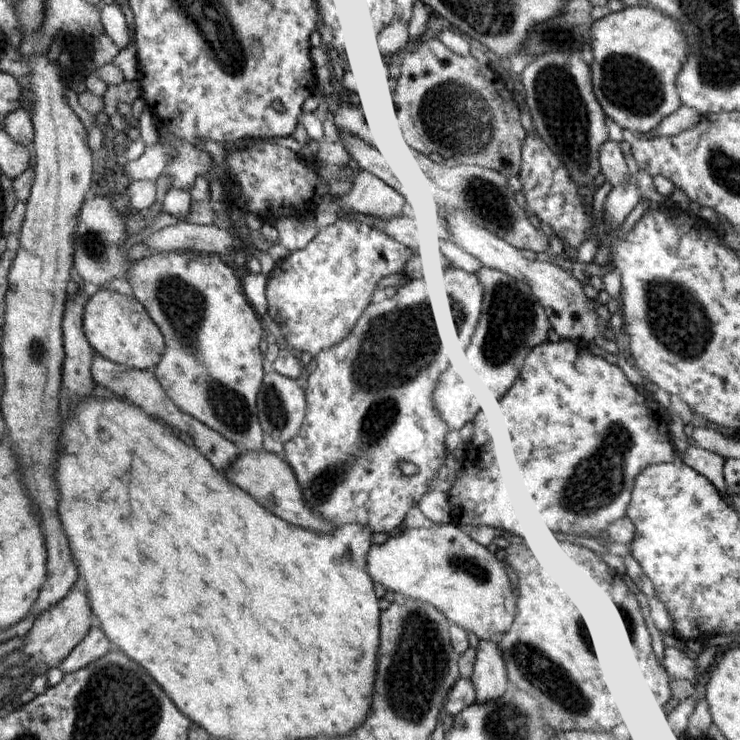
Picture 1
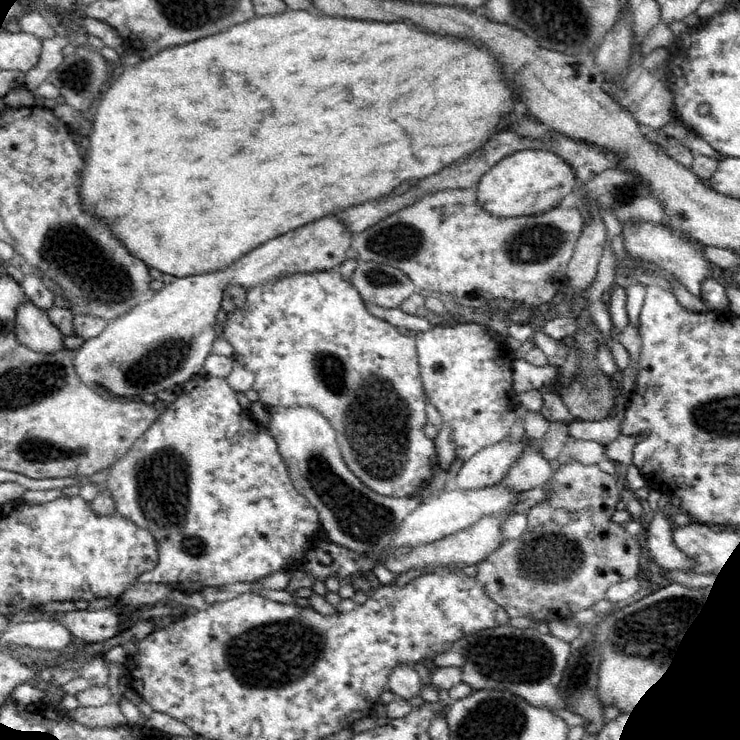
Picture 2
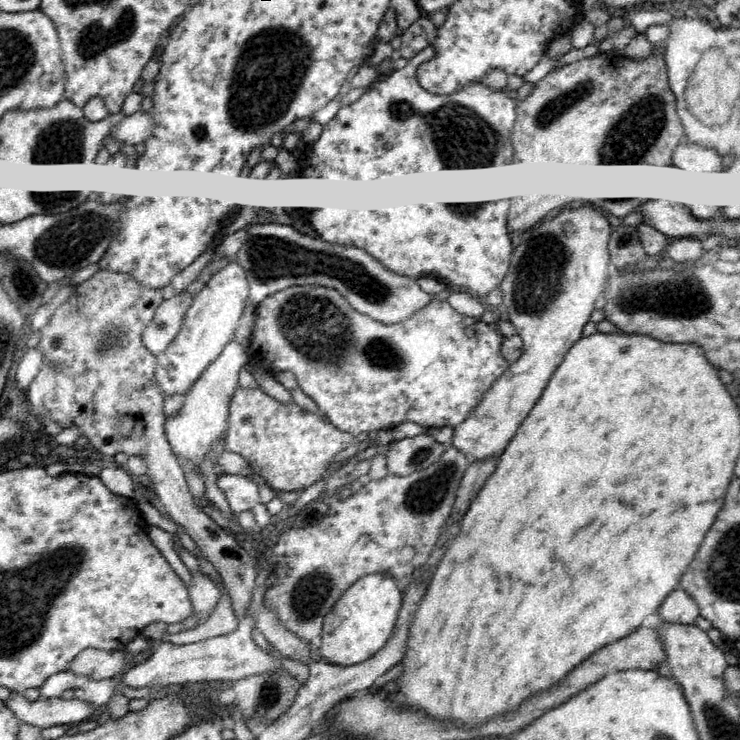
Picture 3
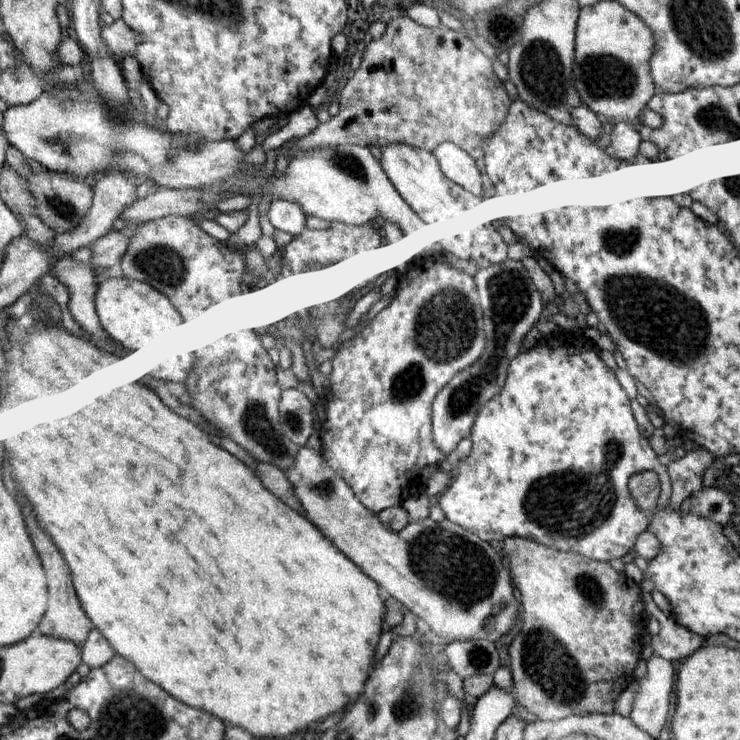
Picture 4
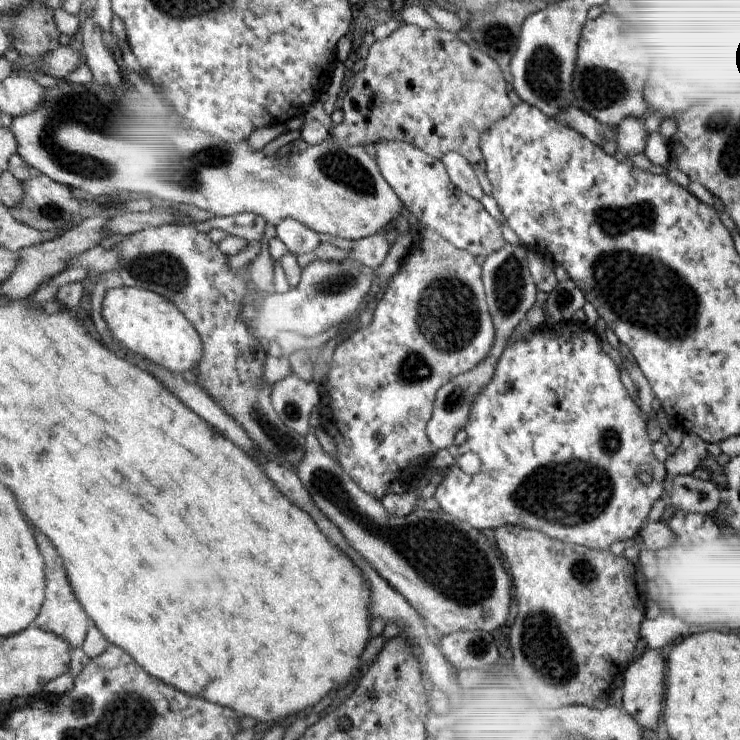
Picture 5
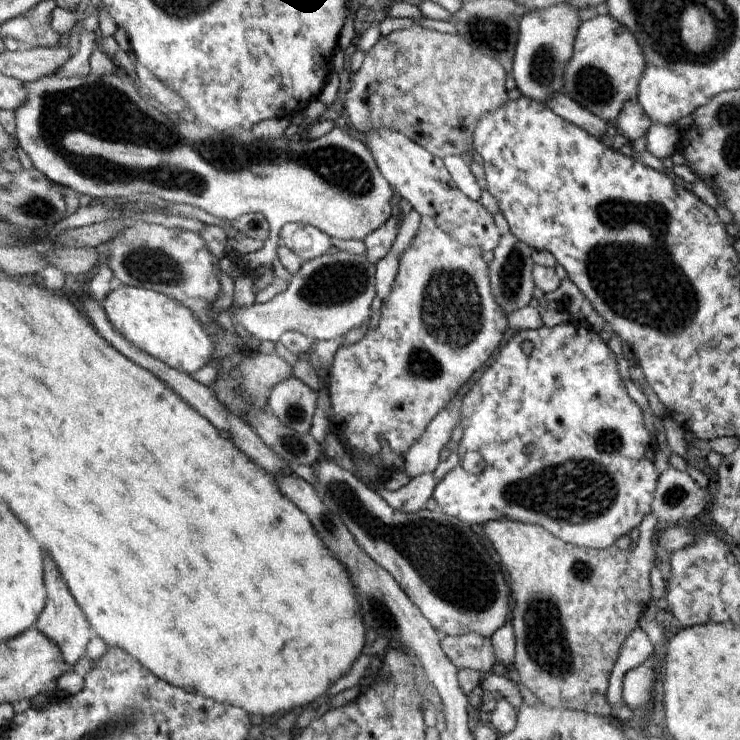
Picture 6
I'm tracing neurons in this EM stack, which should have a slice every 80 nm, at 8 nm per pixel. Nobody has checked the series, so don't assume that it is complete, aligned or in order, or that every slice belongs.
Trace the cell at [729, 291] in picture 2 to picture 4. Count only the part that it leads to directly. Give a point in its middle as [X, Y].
[121, 40]

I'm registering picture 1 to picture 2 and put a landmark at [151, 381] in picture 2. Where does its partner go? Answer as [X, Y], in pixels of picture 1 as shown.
[477, 559]

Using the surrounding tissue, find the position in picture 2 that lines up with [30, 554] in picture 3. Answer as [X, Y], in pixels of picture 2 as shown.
[739, 446]

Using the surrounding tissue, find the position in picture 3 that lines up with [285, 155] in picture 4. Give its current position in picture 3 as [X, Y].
[178, 502]

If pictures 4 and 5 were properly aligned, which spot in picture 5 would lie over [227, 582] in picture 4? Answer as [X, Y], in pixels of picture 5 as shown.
[223, 571]

